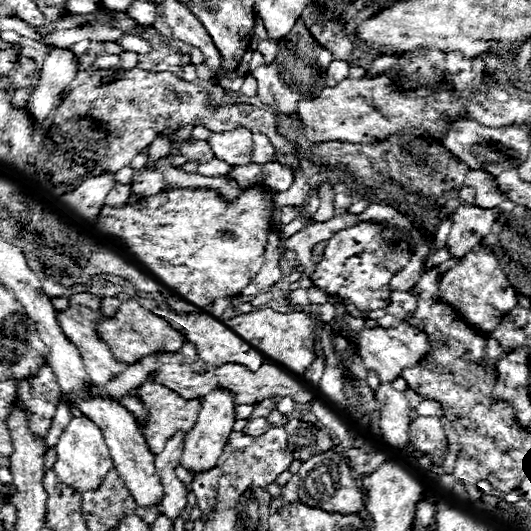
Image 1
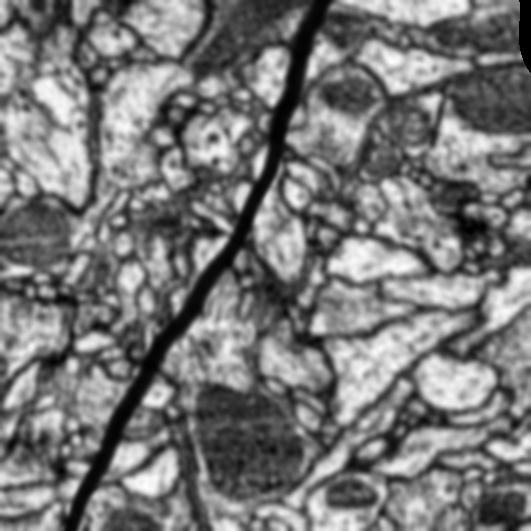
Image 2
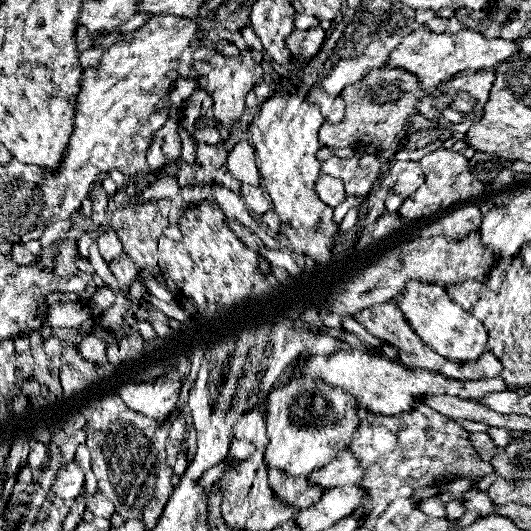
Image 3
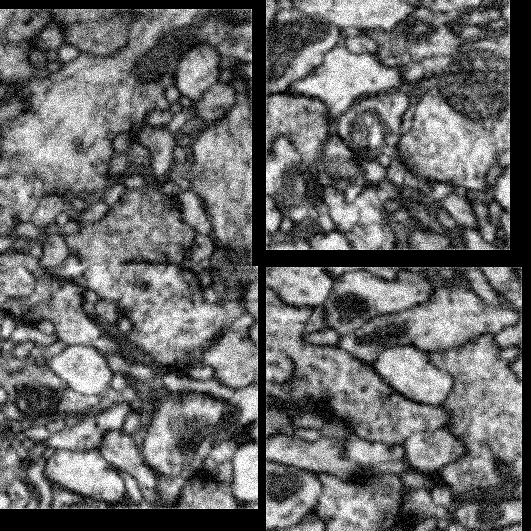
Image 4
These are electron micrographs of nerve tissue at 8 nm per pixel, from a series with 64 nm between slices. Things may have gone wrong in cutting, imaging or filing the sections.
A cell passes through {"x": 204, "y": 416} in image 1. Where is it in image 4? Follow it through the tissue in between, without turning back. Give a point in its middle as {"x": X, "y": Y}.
{"x": 303, "y": 281}

